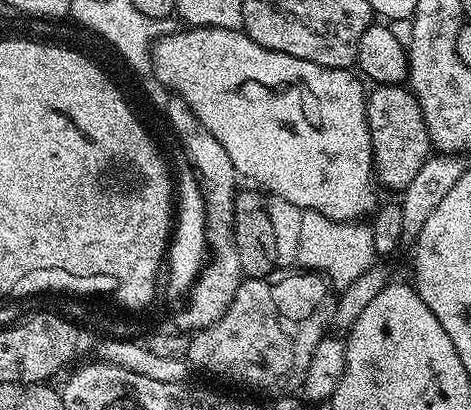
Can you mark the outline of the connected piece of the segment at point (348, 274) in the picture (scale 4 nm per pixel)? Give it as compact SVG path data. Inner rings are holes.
M304 210L296 256L296 265L301 270L321 274L333 282L336 280L349 283L371 268L377 257L372 231L367 224L335 221L333 217L327 217L325 213Z

